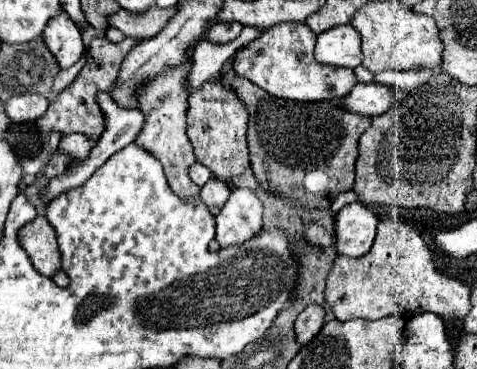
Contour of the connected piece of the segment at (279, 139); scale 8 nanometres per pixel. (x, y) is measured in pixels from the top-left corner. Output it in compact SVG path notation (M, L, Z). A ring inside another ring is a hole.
M227 75L227 85L239 91L239 99L249 109L249 153L251 169L263 191L277 197L295 199L303 209L327 209L335 197L353 189L355 159L361 133L371 125L371 117L351 115L343 111L335 101L299 103L277 99L239 75ZM309 171L323 171L329 177L327 187L321 193L309 193L305 189L305 175Z

